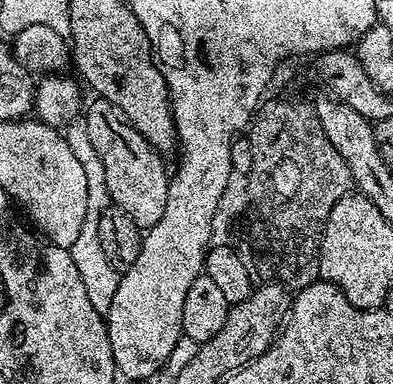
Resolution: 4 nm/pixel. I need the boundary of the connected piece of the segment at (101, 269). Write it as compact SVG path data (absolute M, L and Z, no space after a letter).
M79 116L67 122L64 137L68 140L68 148L80 165L84 168L84 176L88 176L88 212L84 216L84 228L80 228L80 236L69 246L72 264L76 264L76 272L80 272L80 280L84 280L84 289L88 292L88 300L96 312L106 315L112 308L112 296L116 296L120 271L108 264L108 256L104 256L104 247L100 244L100 216L112 205L108 192L108 180L104 178L104 164L100 164L100 156L96 148L92 148L92 140L88 140L88 128L85 117Z

